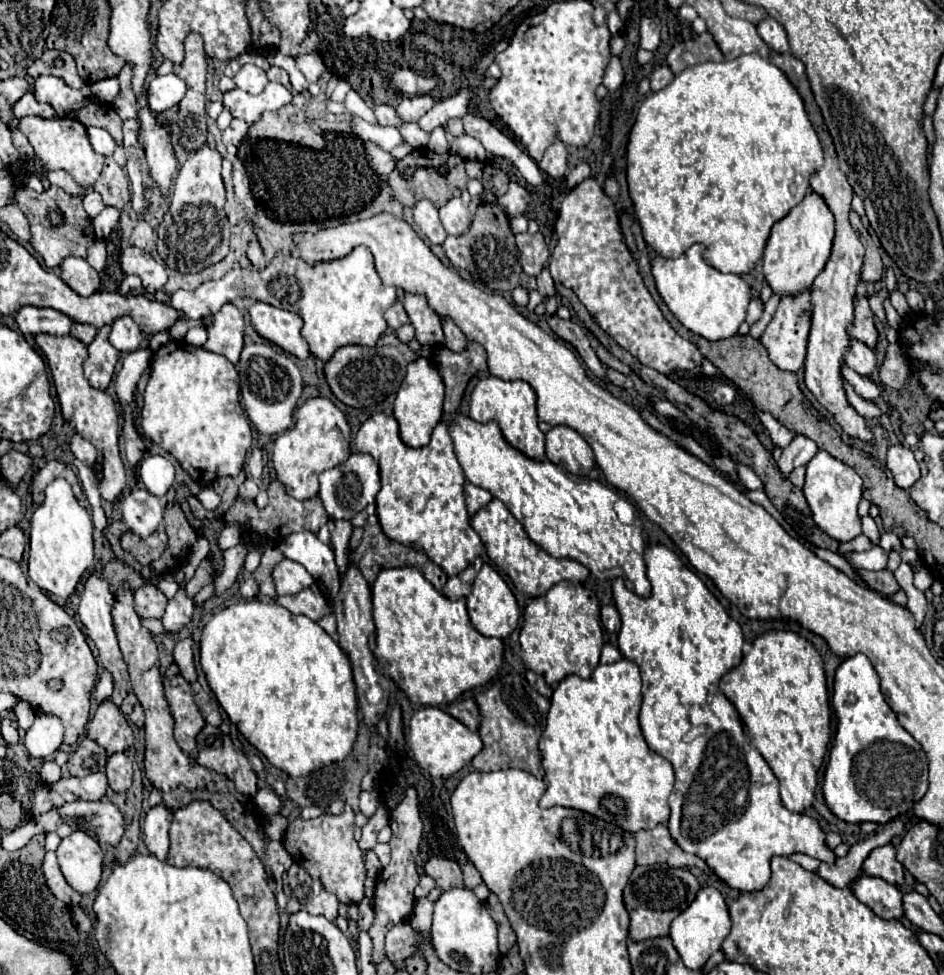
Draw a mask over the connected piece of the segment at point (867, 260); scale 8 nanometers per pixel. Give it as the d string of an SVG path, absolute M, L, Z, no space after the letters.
M850 212L850 224L852 228L856 230L860 242L864 244L866 248L866 254L864 254L864 266L862 266L862 280L864 282L876 282L882 278L884 274L884 268L882 268L882 258L880 258L880 252L878 248L874 246L868 230L862 226L860 222L860 216L856 212Z

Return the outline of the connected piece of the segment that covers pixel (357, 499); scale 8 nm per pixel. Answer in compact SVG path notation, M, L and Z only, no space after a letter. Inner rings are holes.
M354 452L344 464L326 470L320 474L320 500L334 520L352 520L358 512L362 512L368 504L374 502L376 494L380 490L380 474L378 464L370 454L358 454Z

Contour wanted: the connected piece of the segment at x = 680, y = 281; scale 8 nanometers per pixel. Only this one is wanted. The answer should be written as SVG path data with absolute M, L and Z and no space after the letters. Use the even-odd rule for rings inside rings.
M692 244L682 256L666 260L656 256L652 262L652 274L656 278L656 288L674 312L674 316L694 334L706 340L726 340L738 334L740 324L746 320L746 308L752 300L750 284L738 274L722 274L708 266L702 258L704 246Z

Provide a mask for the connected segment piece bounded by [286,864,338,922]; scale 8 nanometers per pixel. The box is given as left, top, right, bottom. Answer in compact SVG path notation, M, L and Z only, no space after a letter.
M292 864L288 868L286 876L288 876L290 890L292 890L292 898L290 898L290 904L288 904L290 912L306 910L310 914L322 914L330 922L336 920L338 900L336 900L336 896L332 892L324 890L324 886L318 880L314 880L298 864Z

